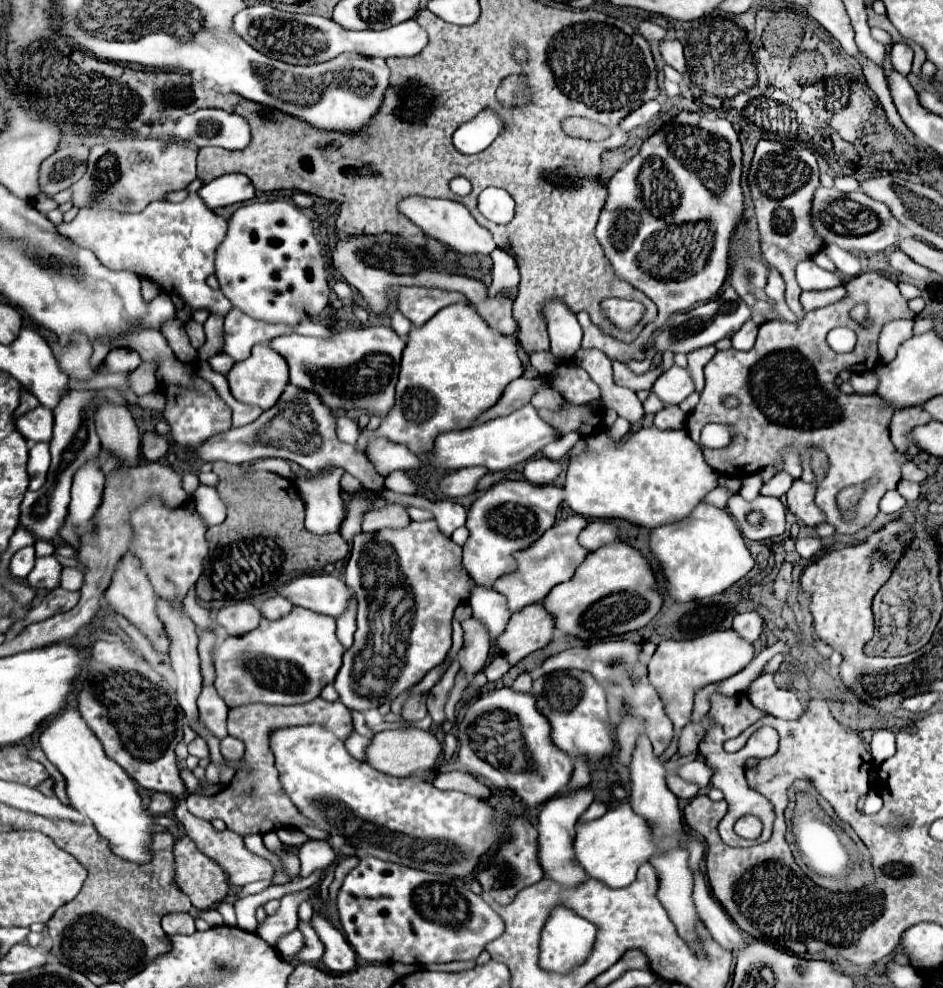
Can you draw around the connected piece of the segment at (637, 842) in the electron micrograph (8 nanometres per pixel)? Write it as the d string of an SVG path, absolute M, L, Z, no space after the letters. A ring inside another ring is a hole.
M627 802L609 810L605 816L591 822L575 824L575 842L573 842L573 862L583 868L587 878L595 878L609 888L623 888L635 880L637 868L649 860L659 848L669 846L673 840L655 840L649 832L647 822L635 816Z

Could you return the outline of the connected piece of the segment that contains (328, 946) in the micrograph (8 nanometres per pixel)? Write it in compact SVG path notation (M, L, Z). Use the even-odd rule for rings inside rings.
M313 914L311 926L315 928L315 932L319 934L321 942L325 944L325 956L323 956L323 964L331 970L331 972L351 972L357 966L357 954L351 948L351 944L345 940L345 936L335 930L323 916Z

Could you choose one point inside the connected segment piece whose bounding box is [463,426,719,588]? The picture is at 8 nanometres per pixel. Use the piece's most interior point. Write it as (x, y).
(655, 477)

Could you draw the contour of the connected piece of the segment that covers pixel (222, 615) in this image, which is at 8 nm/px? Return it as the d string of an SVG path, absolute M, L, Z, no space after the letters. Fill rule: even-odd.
M232 600L217 612L217 622L227 630L227 634L239 636L259 626L261 612L249 600Z

